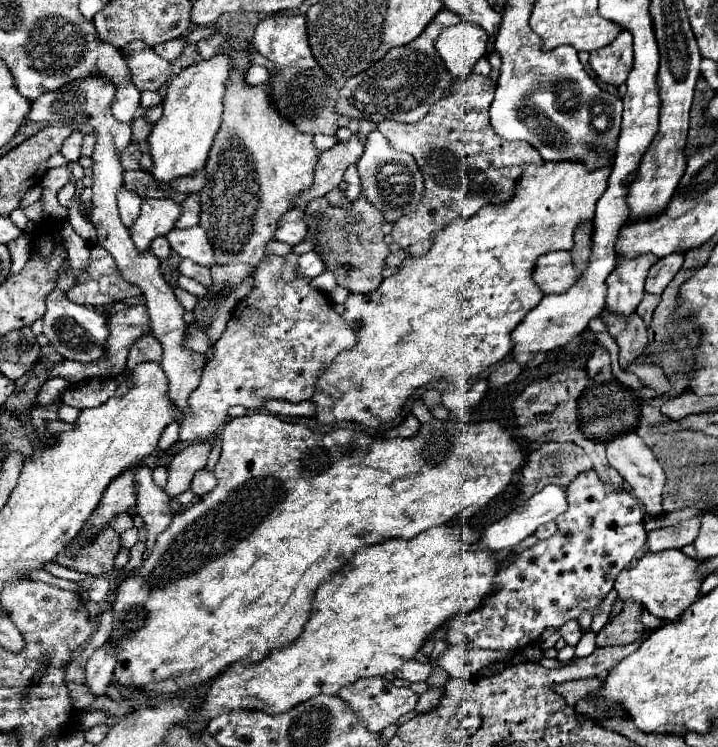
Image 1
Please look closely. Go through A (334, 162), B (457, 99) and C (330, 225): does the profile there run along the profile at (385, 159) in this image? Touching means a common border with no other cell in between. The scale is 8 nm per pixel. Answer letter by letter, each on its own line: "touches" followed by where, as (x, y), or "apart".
A: touches (362, 152)
B: touches (417, 166)
C: touches (374, 206)

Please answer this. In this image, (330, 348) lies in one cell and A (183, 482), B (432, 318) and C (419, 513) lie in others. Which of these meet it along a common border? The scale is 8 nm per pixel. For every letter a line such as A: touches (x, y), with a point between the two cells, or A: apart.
A: touches (196, 440)
B: touches (338, 354)
C: touches (224, 424)

